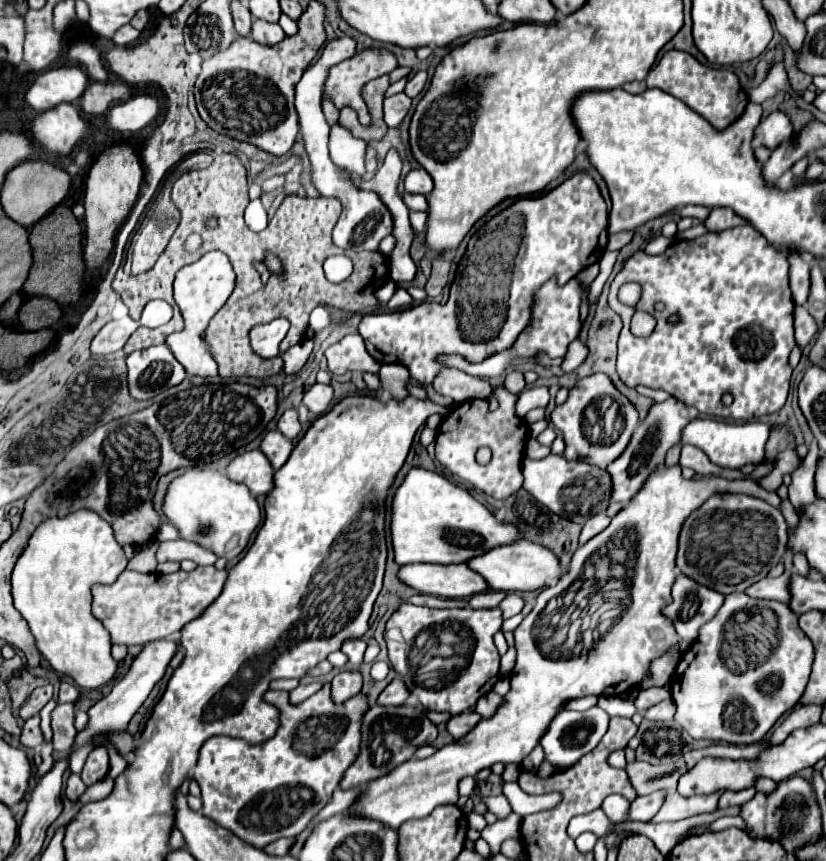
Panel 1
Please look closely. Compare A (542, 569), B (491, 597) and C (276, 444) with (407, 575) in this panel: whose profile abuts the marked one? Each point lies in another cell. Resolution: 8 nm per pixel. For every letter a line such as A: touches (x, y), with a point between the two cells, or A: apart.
A: touches (480, 574)
B: touches (478, 593)
C: apart

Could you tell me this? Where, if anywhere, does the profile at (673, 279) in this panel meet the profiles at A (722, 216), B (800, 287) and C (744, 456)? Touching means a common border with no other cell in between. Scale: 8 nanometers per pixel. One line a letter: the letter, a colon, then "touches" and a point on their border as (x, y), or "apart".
A: touches (726, 229)
B: touches (789, 280)
C: touches (729, 419)

